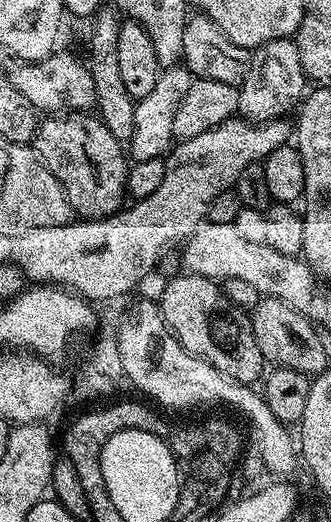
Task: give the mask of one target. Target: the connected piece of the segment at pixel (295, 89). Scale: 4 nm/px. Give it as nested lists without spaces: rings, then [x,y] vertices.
[[[290,38],[274,39],[268,43],[254,48],[251,51],[251,64],[249,65],[249,73],[245,73],[243,82],[238,84],[239,88],[239,109],[238,114],[242,118],[253,123],[268,123],[270,119],[281,119],[296,110],[297,104],[304,98],[305,92],[308,90],[309,80],[303,74],[301,69],[301,57],[297,45]]]

